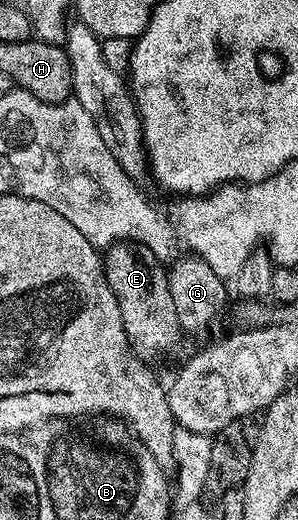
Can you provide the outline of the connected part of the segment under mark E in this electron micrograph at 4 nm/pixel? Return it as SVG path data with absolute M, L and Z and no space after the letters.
M117 242L103 251L104 275L118 300L122 324L126 328L128 343L139 358L152 360L168 354L182 338L178 312L170 296L169 271L150 248L139 244Z

